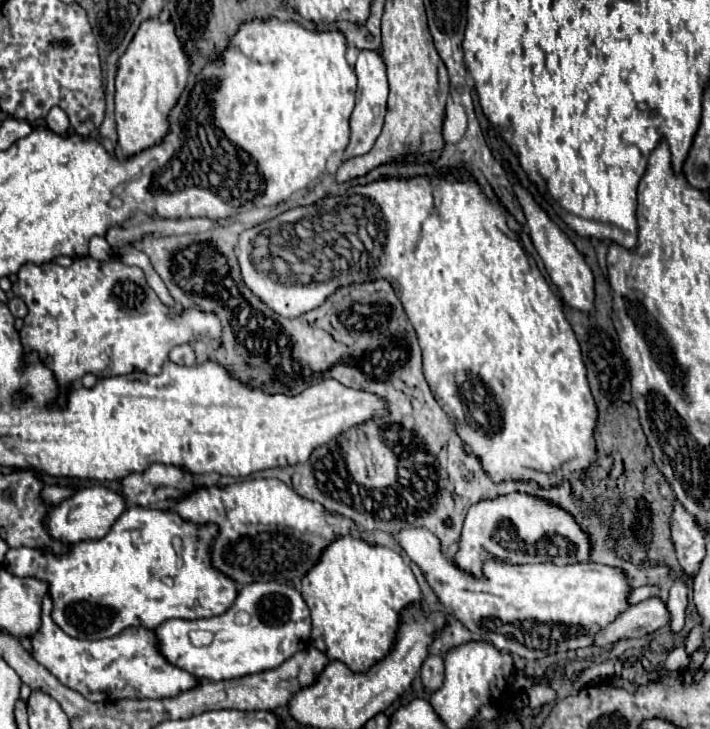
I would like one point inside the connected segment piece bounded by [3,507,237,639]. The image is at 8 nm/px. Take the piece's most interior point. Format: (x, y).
(152, 566)

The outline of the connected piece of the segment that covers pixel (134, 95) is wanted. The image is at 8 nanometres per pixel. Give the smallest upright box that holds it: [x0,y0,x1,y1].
[115,19,187,159]

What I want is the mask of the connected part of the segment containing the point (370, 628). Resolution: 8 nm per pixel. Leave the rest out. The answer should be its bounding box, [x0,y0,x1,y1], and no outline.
[301,535,423,673]

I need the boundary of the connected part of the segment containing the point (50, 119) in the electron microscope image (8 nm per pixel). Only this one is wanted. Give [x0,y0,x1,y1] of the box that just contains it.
[45,107,71,137]

